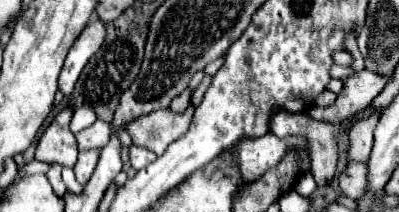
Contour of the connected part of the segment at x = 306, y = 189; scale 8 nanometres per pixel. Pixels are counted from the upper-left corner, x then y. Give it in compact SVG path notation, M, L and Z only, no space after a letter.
M309 172L303 174L303 176L297 180L297 184L295 184L295 192L301 194L301 196L311 196L315 188L317 188L317 186L315 186L315 180L313 180L313 176L311 176Z

